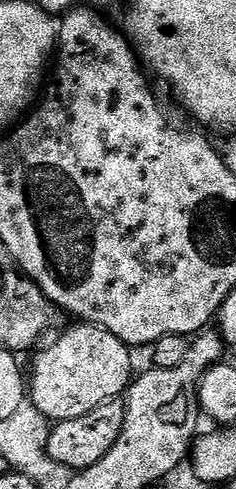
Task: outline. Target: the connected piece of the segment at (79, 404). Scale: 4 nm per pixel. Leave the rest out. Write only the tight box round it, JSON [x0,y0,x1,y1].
[29,323,133,423]

